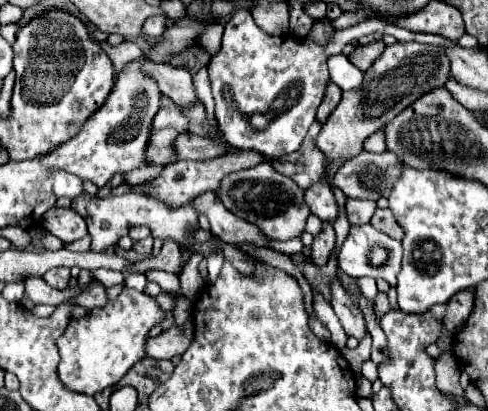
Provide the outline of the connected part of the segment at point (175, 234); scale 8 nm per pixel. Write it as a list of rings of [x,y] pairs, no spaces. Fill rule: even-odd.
[[[81,193],[79,197],[75,197],[75,201],[71,203],[71,207],[85,217],[87,227],[89,227],[89,235],[91,235],[91,251],[103,251],[111,245],[117,243],[119,237],[127,235],[131,227],[135,225],[147,225],[153,233],[153,237],[159,239],[173,239],[179,245],[183,245],[185,241],[185,233],[189,227],[197,225],[197,213],[191,205],[183,205],[179,209],[167,209],[163,203],[159,201],[151,201],[151,197],[143,197],[143,193],[127,193],[127,195],[107,195],[107,199],[99,199],[97,195],[89,195],[89,193]]]

